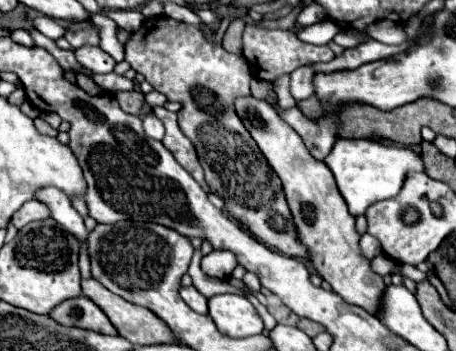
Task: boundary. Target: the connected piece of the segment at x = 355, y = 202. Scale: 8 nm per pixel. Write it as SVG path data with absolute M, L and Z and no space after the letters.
M340 137L330 155L324 159L336 177L338 189L348 203L352 215L362 215L372 203L392 199L400 193L408 171L424 171L424 163L416 151L410 147L400 147L394 143L382 143L374 139L344 139Z

